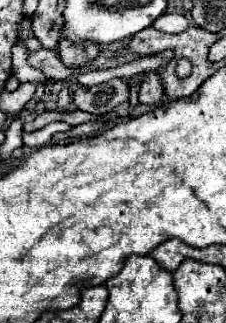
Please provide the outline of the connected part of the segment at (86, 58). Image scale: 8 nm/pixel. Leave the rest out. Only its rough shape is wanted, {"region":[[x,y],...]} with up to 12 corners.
{"region":[[58,44],[66,68],[86,70],[100,56],[96,44]]}

